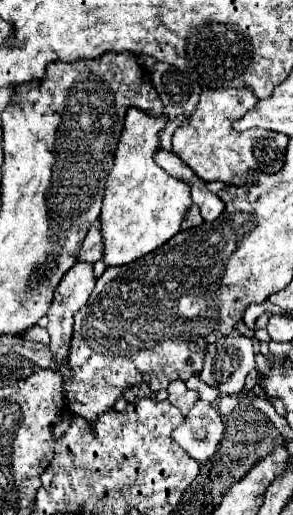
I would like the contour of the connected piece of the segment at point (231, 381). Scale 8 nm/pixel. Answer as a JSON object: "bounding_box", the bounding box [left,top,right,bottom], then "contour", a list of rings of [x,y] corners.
{"bounding_box":[201,330,255,396],"contour":[[[233,330],[207,348],[201,382],[217,388],[221,396],[243,392],[249,372],[255,368],[253,340]]]}

